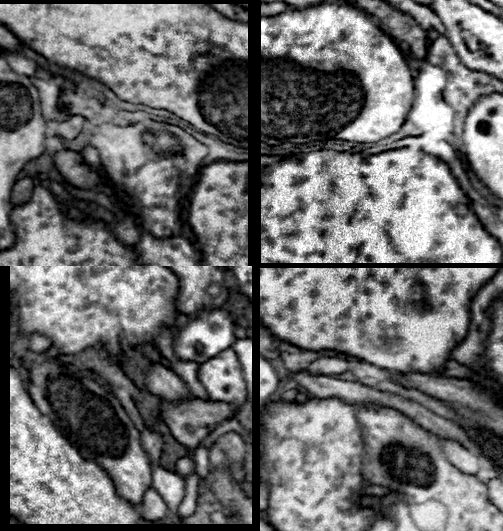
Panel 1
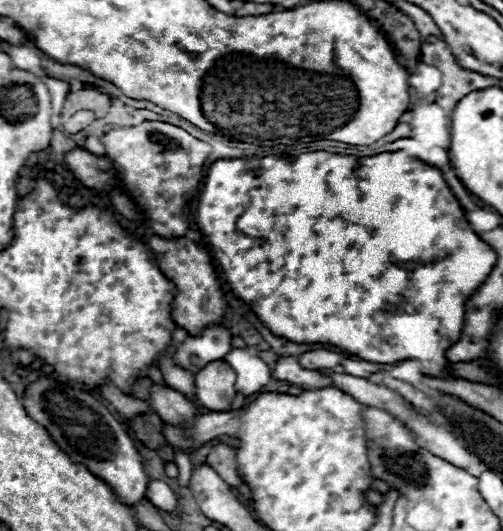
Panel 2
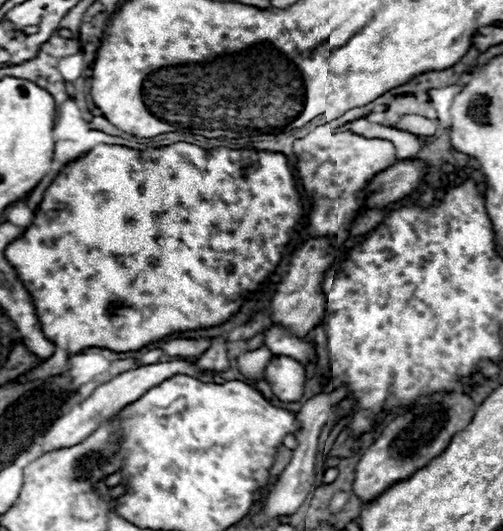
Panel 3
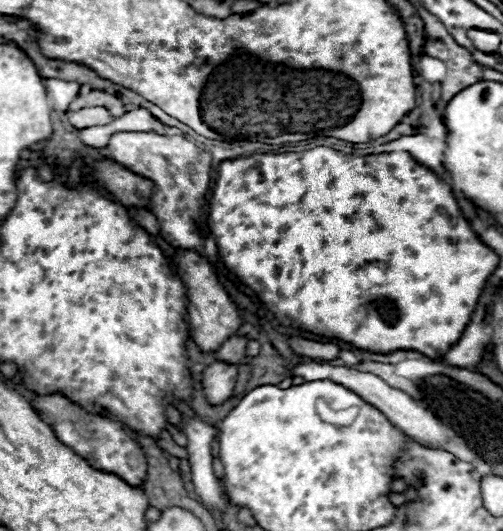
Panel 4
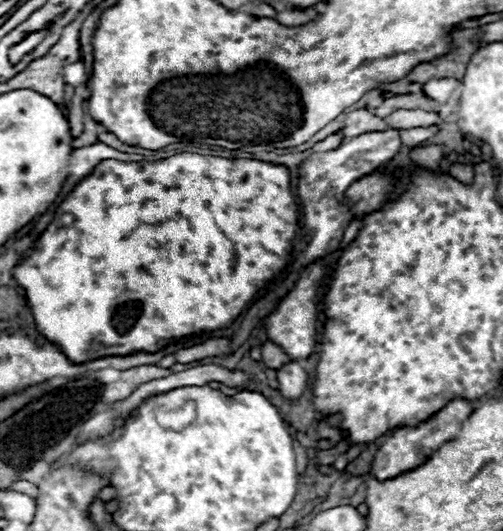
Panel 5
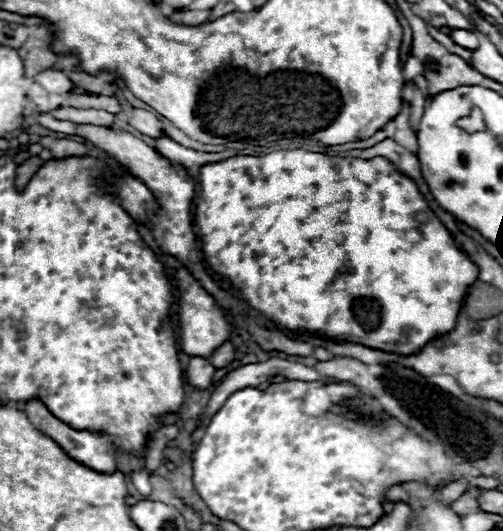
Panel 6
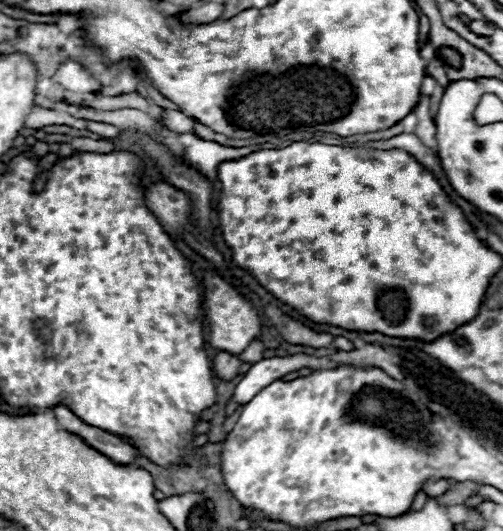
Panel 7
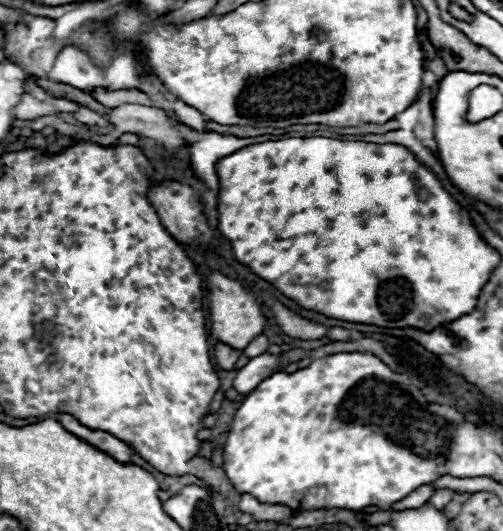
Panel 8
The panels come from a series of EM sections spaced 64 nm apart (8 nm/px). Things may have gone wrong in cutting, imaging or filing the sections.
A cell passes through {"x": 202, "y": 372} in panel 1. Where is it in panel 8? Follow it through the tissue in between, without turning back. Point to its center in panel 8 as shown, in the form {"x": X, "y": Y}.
{"x": 225, "y": 357}

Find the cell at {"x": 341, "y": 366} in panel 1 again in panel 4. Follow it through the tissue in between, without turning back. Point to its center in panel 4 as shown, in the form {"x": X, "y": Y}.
{"x": 313, "y": 349}

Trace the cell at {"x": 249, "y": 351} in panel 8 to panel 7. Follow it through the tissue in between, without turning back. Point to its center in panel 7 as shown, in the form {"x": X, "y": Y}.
{"x": 255, "y": 352}

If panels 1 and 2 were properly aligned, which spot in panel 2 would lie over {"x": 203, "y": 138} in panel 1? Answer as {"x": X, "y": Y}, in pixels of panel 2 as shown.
{"x": 207, "y": 134}

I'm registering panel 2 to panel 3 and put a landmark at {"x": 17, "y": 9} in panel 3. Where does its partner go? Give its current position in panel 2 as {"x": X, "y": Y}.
{"x": 485, "y": 16}

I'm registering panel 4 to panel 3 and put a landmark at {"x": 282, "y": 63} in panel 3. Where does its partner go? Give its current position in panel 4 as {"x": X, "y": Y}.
{"x": 220, "y": 70}

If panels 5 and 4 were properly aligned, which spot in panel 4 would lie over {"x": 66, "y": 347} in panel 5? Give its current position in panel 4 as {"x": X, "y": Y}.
{"x": 447, "y": 337}

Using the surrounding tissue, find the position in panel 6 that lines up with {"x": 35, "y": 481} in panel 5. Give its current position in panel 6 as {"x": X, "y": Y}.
{"x": 455, "y": 479}

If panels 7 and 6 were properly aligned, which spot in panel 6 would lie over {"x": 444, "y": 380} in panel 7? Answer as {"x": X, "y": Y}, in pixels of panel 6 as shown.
{"x": 420, "y": 388}

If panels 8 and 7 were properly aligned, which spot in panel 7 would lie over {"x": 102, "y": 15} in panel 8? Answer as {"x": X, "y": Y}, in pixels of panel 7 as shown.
{"x": 105, "y": 20}

